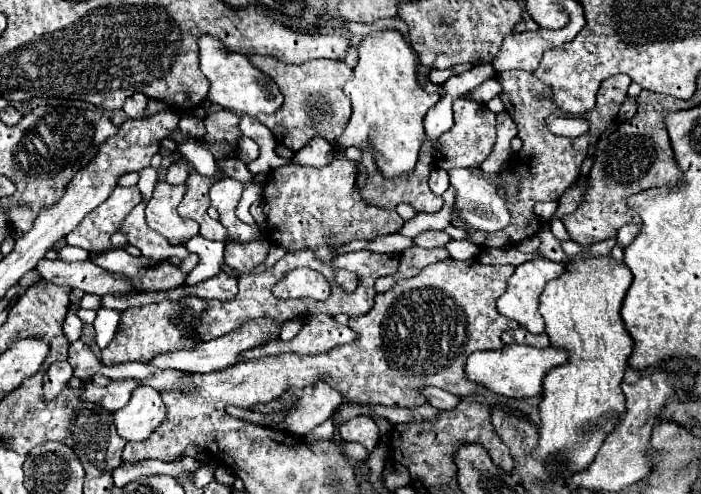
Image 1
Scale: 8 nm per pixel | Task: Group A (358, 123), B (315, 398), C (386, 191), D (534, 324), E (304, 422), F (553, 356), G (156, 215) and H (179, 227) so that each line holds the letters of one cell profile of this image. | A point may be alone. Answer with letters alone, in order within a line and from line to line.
A
B E
C
D
F
G H

